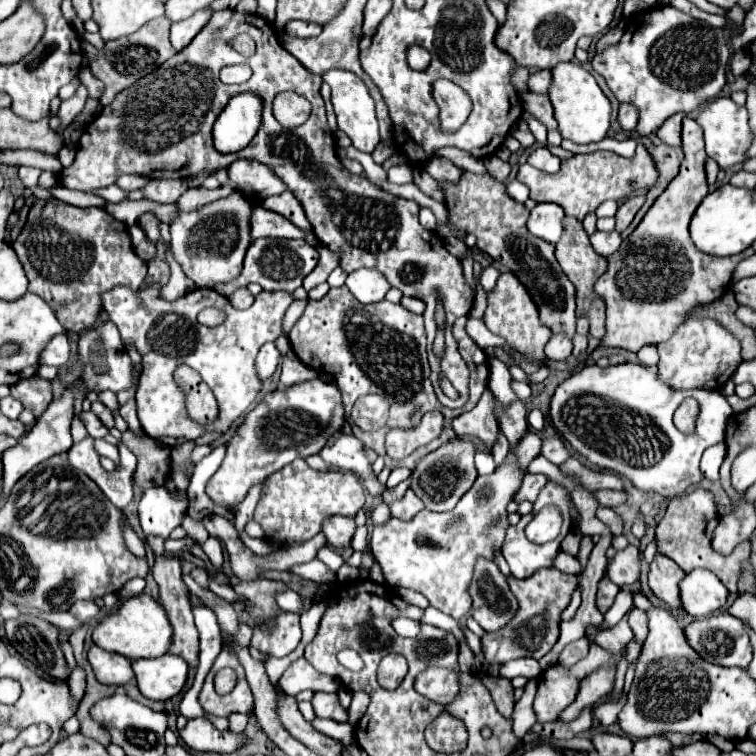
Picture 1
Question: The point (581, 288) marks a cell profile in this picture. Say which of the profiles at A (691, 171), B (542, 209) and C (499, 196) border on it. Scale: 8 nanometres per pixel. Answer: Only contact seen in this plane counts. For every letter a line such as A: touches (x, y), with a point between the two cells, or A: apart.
A: touches (601, 298)
B: touches (562, 229)
C: touches (564, 273)

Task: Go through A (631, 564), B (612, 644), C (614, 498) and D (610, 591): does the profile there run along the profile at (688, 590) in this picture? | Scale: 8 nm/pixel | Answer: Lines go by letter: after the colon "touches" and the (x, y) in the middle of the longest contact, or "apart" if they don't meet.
A: apart
B: apart
C: apart
D: apart

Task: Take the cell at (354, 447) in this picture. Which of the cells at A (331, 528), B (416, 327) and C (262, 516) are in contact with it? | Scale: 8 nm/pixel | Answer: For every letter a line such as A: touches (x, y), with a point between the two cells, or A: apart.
A: apart
B: touches (357, 438)
C: touches (355, 474)

